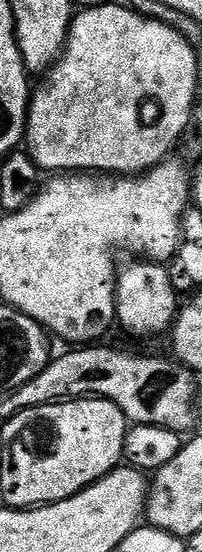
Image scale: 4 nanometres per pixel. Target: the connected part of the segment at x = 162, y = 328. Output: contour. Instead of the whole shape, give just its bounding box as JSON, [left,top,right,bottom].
[116,260,178,338]

